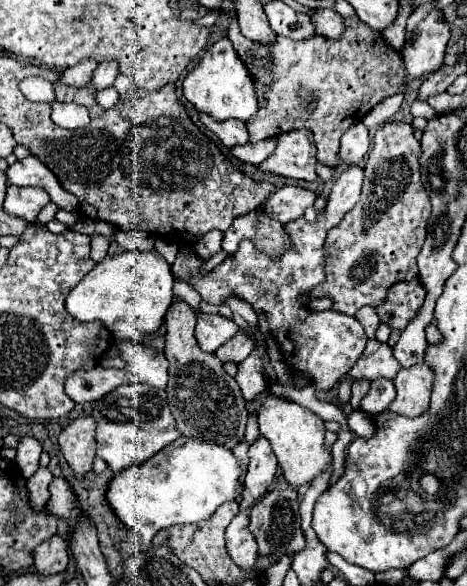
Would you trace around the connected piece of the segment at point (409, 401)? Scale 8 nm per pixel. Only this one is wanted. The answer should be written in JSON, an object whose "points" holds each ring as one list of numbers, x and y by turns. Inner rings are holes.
{"points":[[418,363,410,369,400,369,394,377,396,385,396,399,390,403,390,411,404,415,404,417,416,417,426,411,430,403,430,391,432,391,432,379,434,373,424,363]]}

